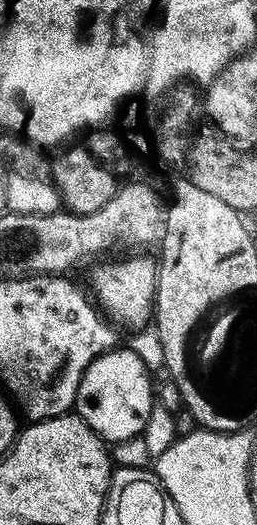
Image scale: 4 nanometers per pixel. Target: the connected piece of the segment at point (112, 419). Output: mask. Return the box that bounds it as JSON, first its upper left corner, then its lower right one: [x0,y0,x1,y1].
[73,351,156,445]

